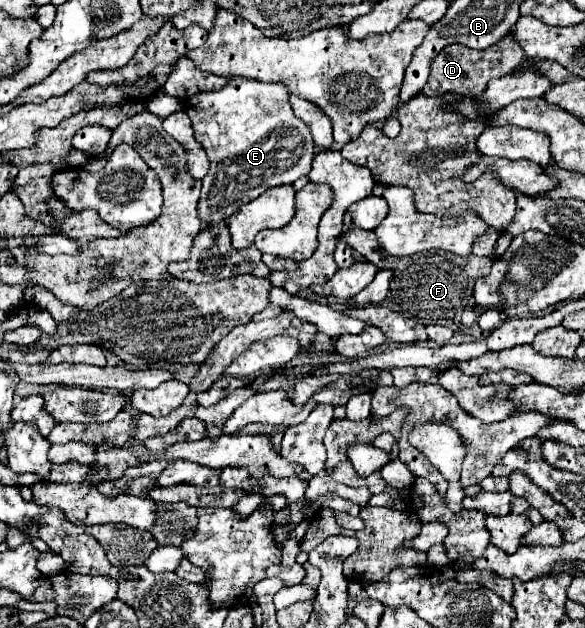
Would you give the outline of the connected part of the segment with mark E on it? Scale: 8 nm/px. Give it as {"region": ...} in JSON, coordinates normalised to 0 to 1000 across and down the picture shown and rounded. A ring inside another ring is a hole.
{"region":[[[400,123],[376,145],[342,148],[321,158],[318,180],[328,189],[332,221],[345,228],[359,256],[359,269],[345,285],[345,311],[338,320],[338,346],[352,361],[362,361],[376,352],[390,352],[390,346],[397,346],[410,333],[410,326],[438,317],[458,298],[503,291],[509,282],[530,275],[537,253],[537,225],[520,193],[499,180],[489,135]]]}

